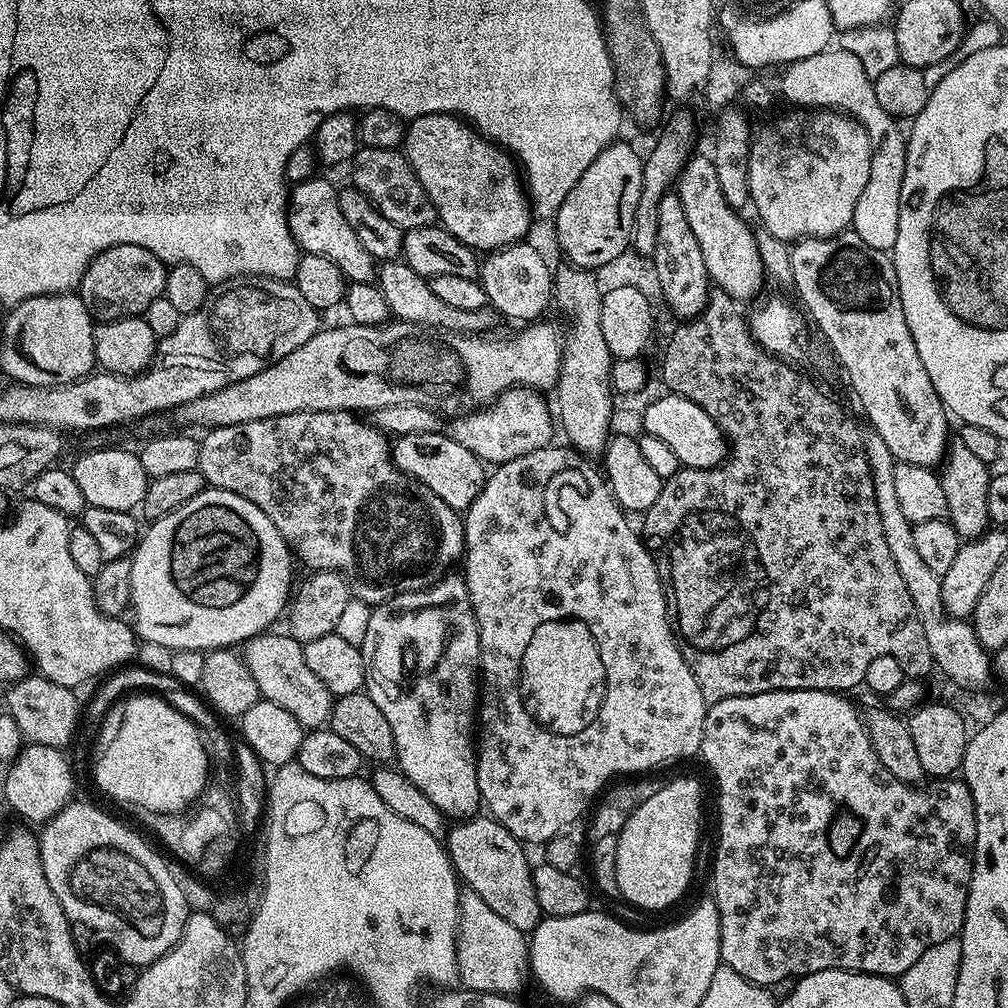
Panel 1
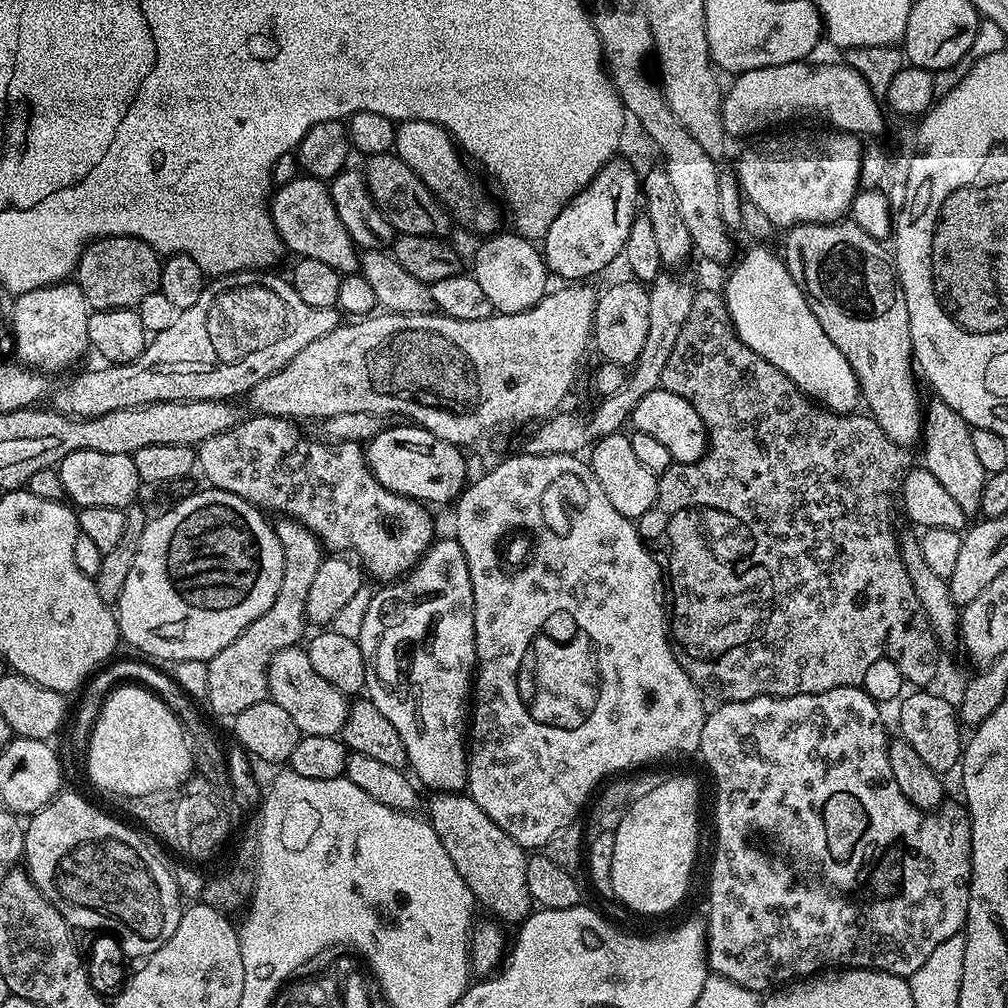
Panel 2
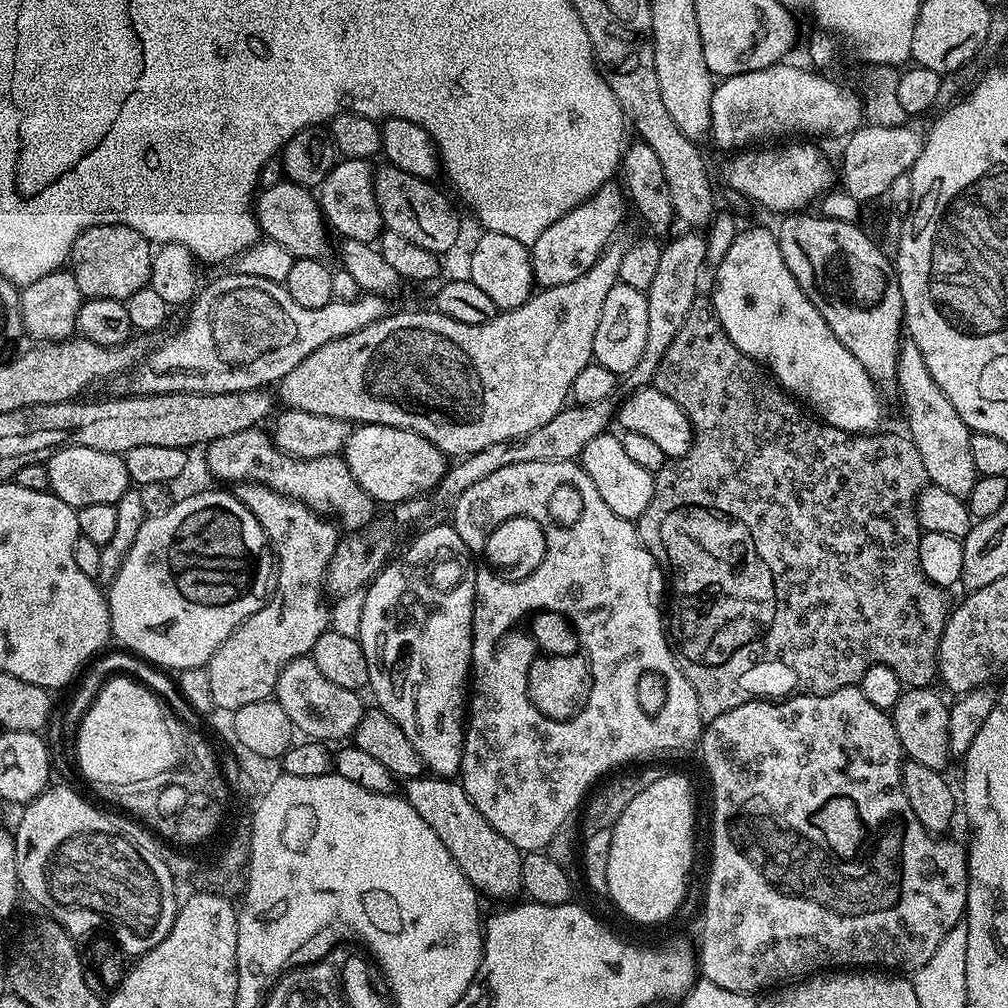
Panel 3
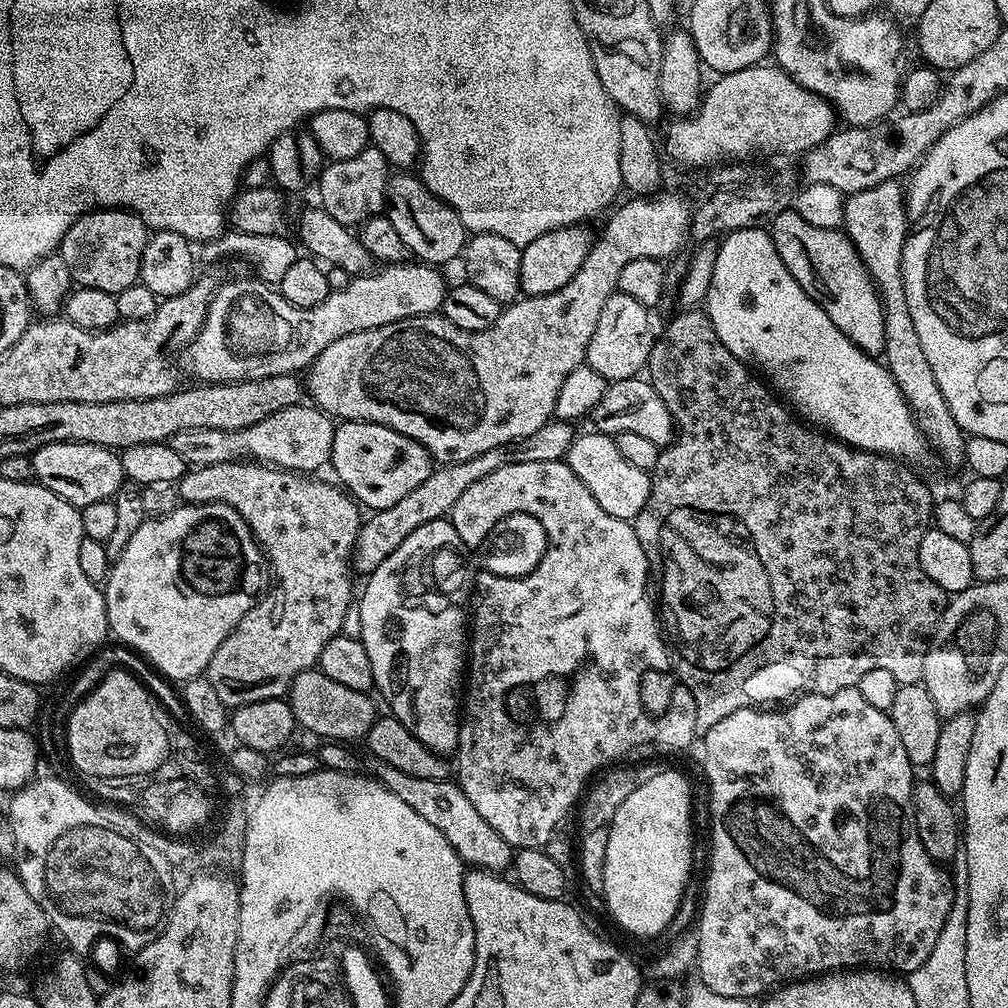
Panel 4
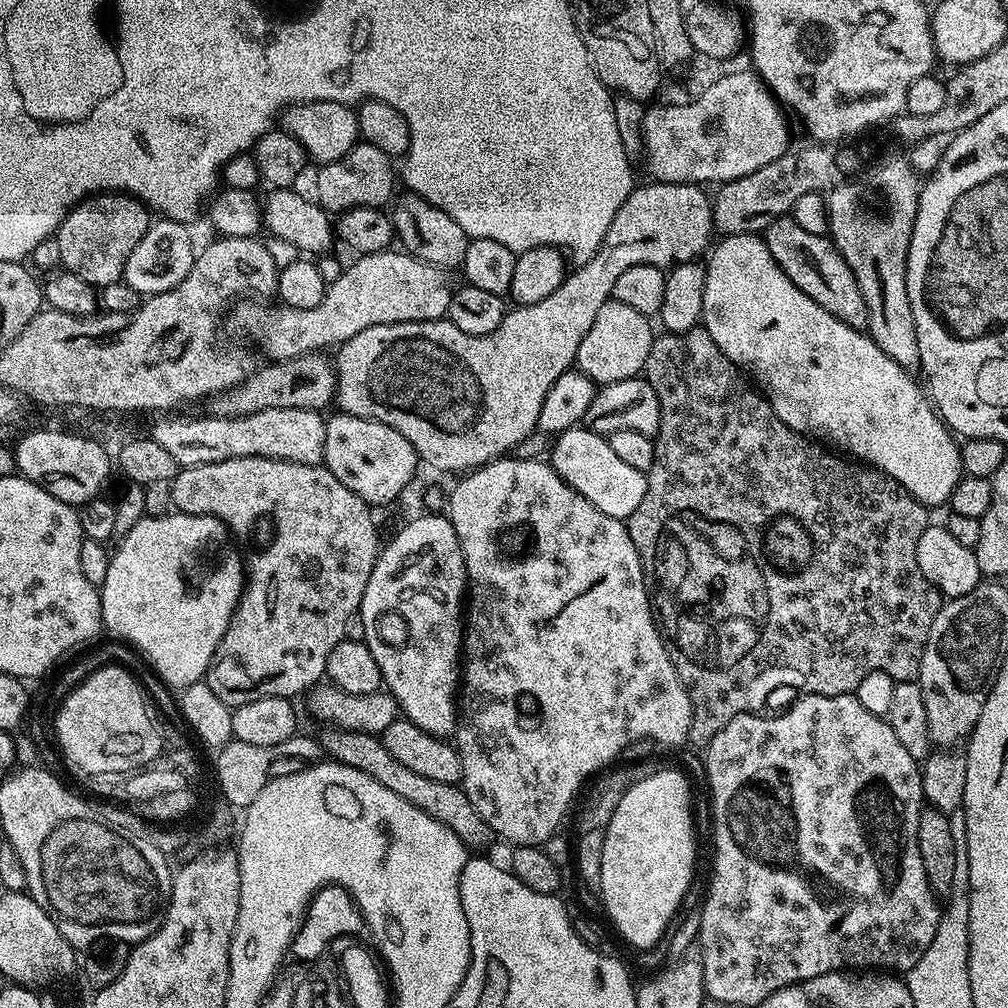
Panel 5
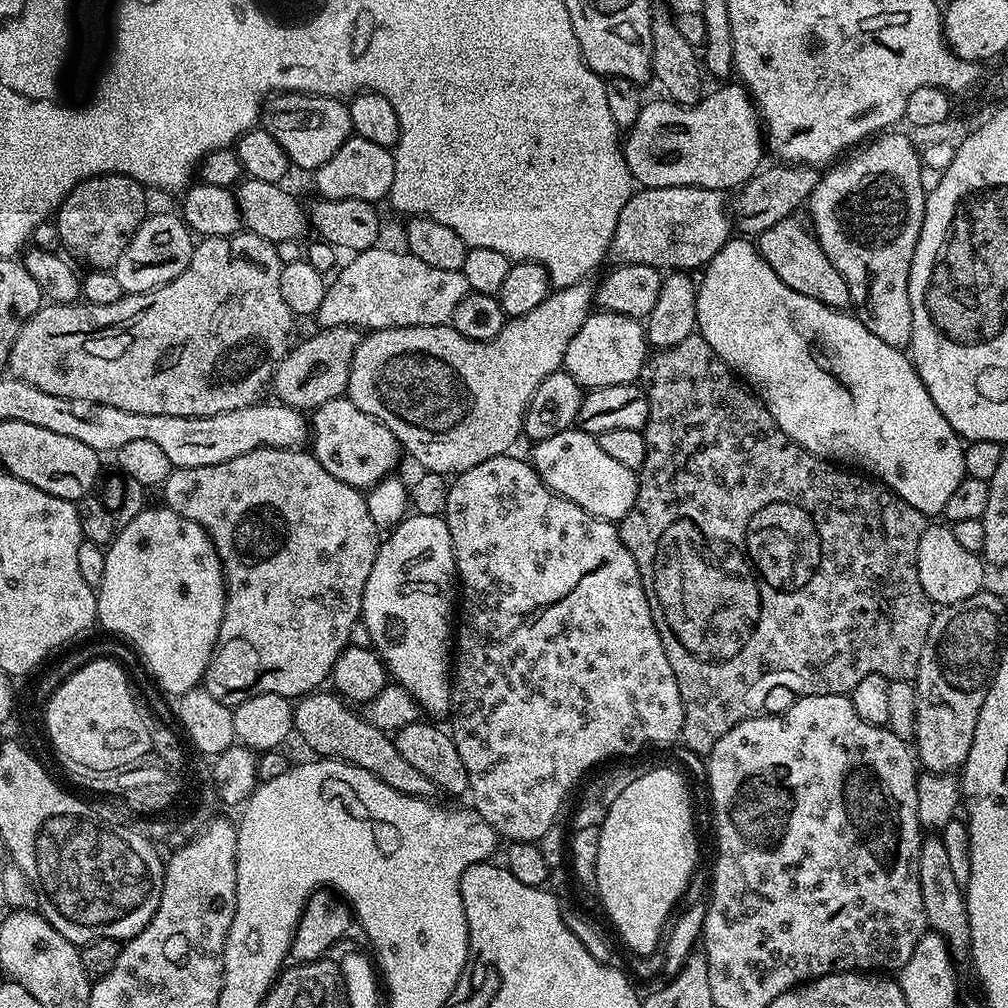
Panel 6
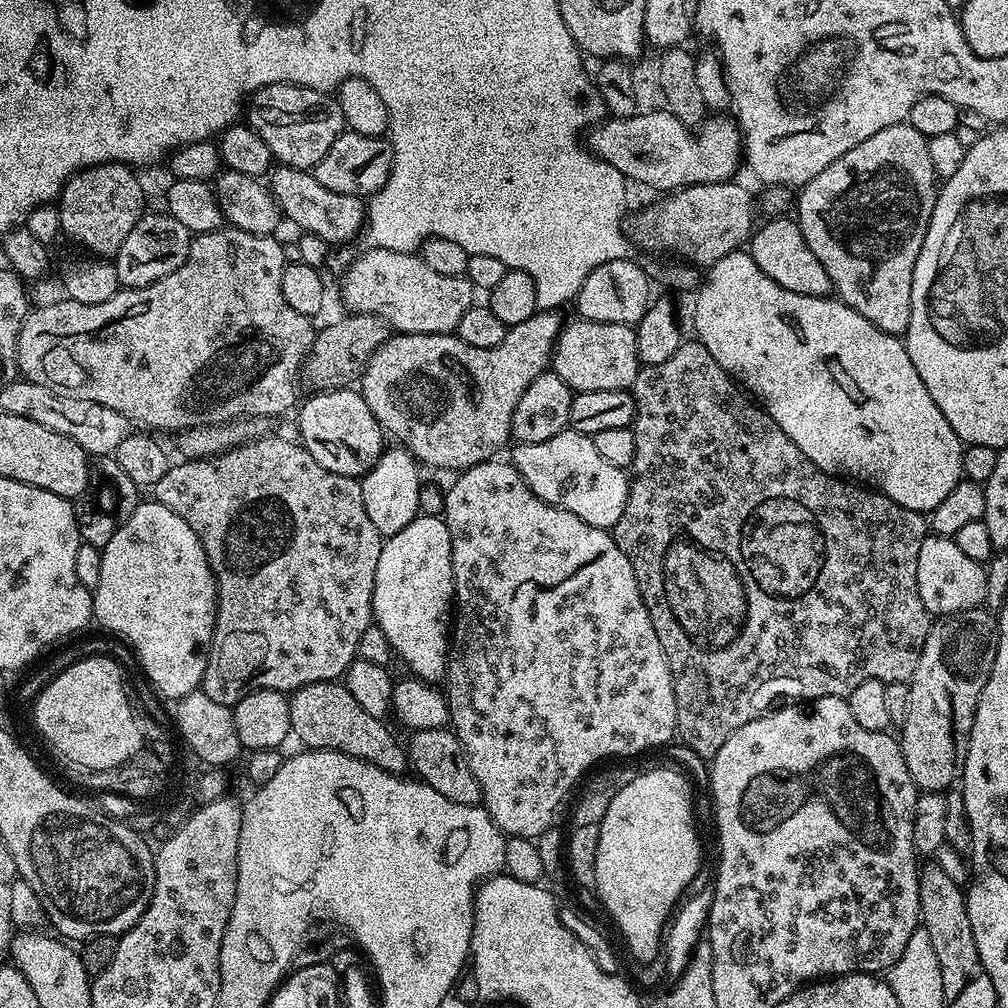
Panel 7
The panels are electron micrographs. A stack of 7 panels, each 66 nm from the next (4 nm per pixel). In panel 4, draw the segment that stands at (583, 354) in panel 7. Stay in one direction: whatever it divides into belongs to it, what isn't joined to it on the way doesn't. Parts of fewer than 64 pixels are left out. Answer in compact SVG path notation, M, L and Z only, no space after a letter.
M617 290L612 293L610 298L606 298L606 306L602 306L602 315L598 317L598 326L594 326L594 334L590 337L590 346L586 357L589 366L594 370L598 370L598 374L602 374L604 380L609 382L613 380L631 380L639 377L647 369L650 350L654 343L652 320L648 316L651 316L650 309L642 306L642 302L630 298L630 294L622 294Z

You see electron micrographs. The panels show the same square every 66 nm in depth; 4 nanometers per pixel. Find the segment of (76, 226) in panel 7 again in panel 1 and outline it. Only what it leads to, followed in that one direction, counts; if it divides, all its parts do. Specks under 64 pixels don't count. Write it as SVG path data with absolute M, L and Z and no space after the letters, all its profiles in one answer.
M119 244L97 254L82 274L78 294L93 321L117 320L127 316L143 316L154 298L164 295L168 268L150 250L142 246Z

